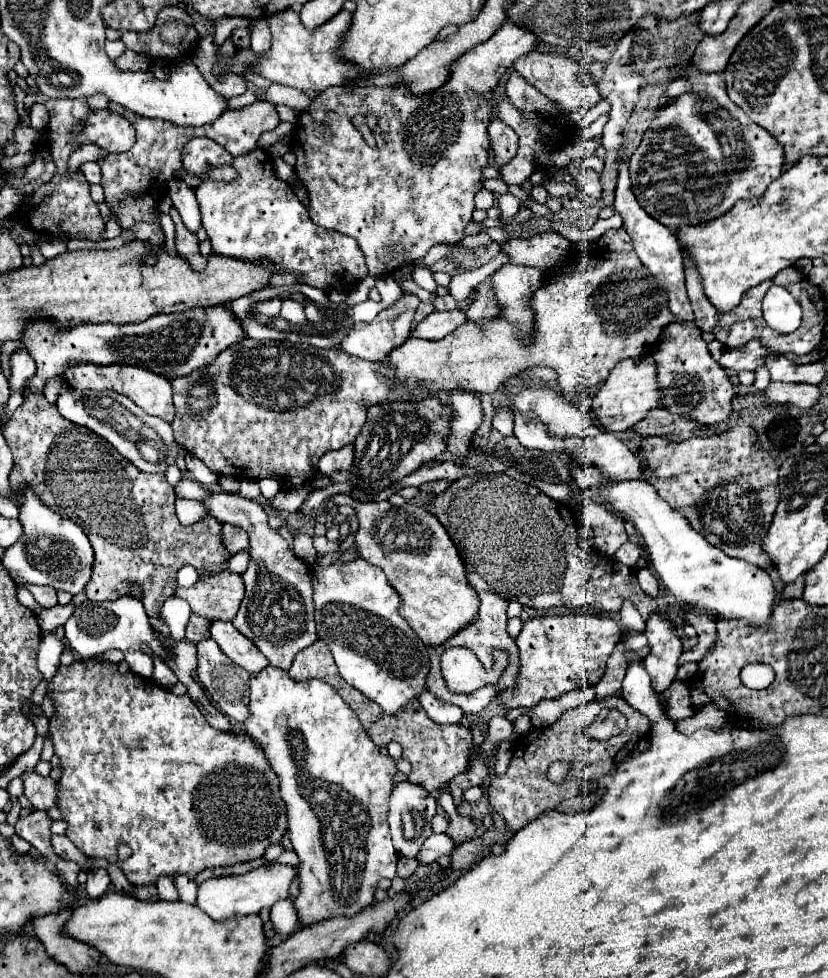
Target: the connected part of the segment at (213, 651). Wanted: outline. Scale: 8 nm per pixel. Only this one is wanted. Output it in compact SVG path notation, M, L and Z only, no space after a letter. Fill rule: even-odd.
M206 638L202 642L198 642L198 678L202 682L202 686L206 688L212 704L216 704L216 708L220 712L224 712L226 716L234 718L236 722L242 722L244 716L248 716L248 680L250 674L240 668L238 664L232 664L232 660L228 660L228 656L218 648L218 644L212 638Z

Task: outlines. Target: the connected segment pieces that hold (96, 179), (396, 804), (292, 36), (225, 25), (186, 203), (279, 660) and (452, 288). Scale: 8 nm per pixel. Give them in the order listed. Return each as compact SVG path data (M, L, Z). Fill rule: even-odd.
M86 162L80 168L82 168L82 172L84 172L84 176L90 184L100 184L102 182L102 170L96 162Z
M400 782L394 786L392 796L390 796L390 810L388 810L388 824L394 840L394 848L400 856L414 858L424 840L432 834L430 820L436 814L436 800L424 792L424 788L408 782Z
M288 8L284 12L278 12L276 16L270 16L272 48L262 58L252 56L250 50L240 50L240 52L236 52L236 56L230 62L226 62L226 64L218 62L216 70L220 72L222 68L230 68L232 72L244 72L244 66L250 64L266 80L278 82L278 84L284 84L284 86L292 86L292 88L298 88L298 90L304 90L304 92L310 92L310 90L322 92L330 86L344 86L348 78L356 82L358 72L362 72L362 68L356 66L354 62L338 58L340 40L348 32L350 24L352 24L352 14L348 10L342 10L332 20L322 24L320 28L306 30L300 24L296 12Z
M222 18L216 22L216 44L222 44L226 38L230 38L232 30L236 26L250 26L250 20L246 18Z
M180 178L168 180L168 196L172 204L178 208L182 222L190 232L196 232L200 226L200 208L194 196L194 190Z
M208 492L202 504L216 520L238 524L250 532L250 566L242 574L246 596L232 622L256 644L272 666L288 670L294 656L318 640L314 628L310 568L292 552L288 542L276 530L268 528L268 514L258 502L242 498L240 494Z
M500 252L494 260L490 260L490 262L484 264L484 266L480 266L480 268L476 268L476 270L470 270L470 272L462 272L462 274L452 276L450 286L448 286L450 296L452 296L456 302L466 300L466 298L472 294L472 290L474 290L480 282L484 282L484 280L488 278L488 274L492 274L496 268L500 268L500 264L506 264L506 262L508 262L508 256L504 256L504 254Z

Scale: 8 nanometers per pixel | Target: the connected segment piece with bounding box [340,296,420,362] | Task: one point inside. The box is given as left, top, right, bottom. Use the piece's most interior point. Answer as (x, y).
(374, 341)

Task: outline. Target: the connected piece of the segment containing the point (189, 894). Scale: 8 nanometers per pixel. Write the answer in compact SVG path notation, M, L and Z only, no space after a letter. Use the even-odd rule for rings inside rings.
M174 876L174 884L176 884L180 900L184 900L188 904L196 902L196 882L192 878L188 878L188 876Z

